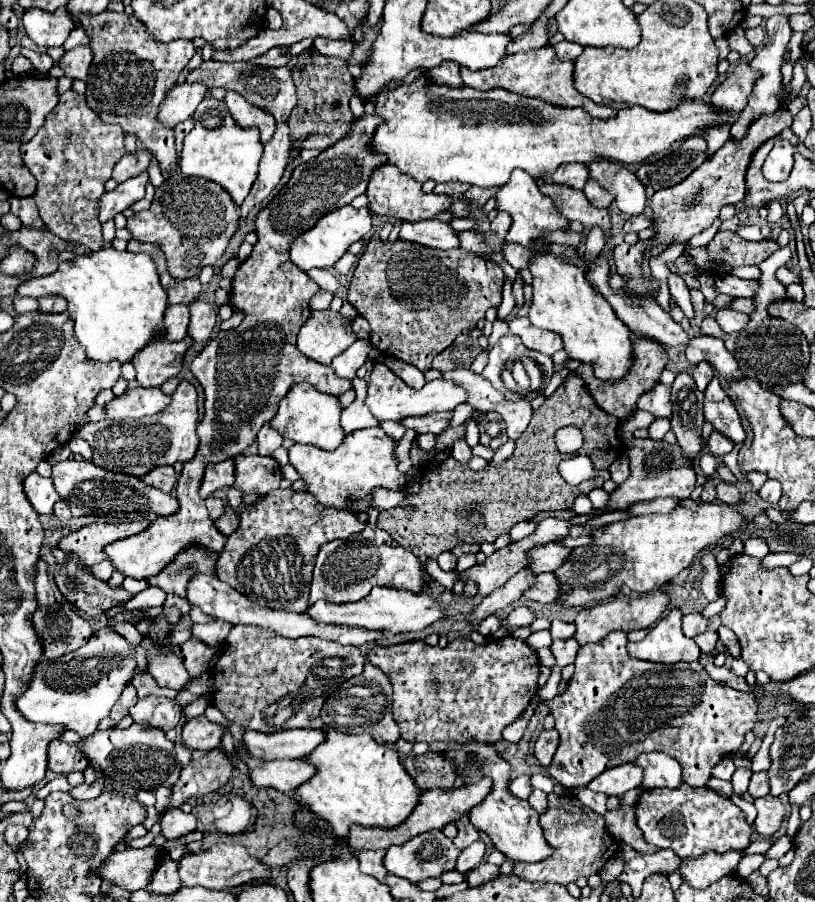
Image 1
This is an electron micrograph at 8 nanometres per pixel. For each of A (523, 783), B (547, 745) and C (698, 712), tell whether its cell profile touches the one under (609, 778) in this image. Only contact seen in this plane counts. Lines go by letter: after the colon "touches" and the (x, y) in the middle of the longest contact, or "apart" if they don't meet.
A: apart
B: apart
C: touches (608, 769)

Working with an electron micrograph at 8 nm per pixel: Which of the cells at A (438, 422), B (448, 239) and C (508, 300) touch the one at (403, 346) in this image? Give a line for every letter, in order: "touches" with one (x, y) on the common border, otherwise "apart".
A: apart
B: touches (427, 245)
C: touches (501, 293)

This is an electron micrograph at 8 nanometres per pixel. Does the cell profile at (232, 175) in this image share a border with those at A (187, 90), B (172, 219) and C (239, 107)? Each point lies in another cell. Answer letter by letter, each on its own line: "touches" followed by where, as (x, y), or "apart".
A: touches (199, 103)
B: touches (213, 181)
C: touches (240, 125)

